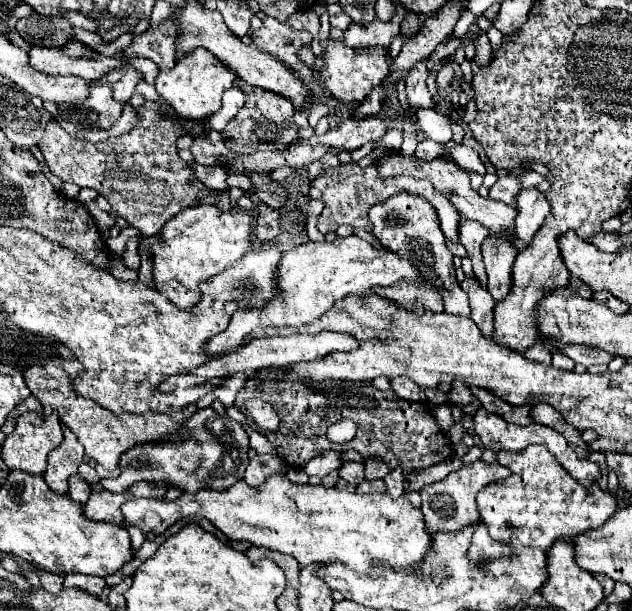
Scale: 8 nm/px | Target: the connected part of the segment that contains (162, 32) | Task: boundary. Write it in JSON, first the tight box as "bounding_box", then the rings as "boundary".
{"bounding_box":[126,19,176,69],"boundary":[[[164,19],[158,27],[148,29],[146,33],[132,39],[126,55],[138,55],[152,59],[160,69],[170,69],[176,63],[176,21]]]}

